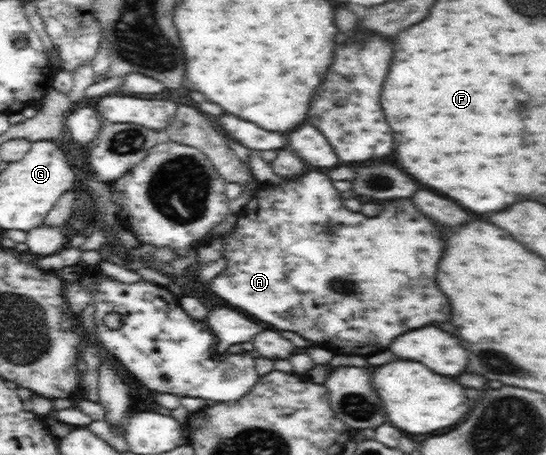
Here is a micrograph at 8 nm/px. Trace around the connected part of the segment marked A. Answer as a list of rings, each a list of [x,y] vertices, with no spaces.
[[[309,172],[293,182],[283,184],[281,188],[279,186],[259,186],[255,190],[253,198],[249,200],[243,216],[235,225],[237,228],[235,228],[233,236],[225,238],[225,246],[223,246],[225,247],[223,256],[227,258],[227,270],[211,282],[211,290],[219,298],[223,298],[229,306],[247,310],[277,330],[297,332],[299,336],[303,336],[307,340],[315,340],[323,348],[327,348],[335,354],[353,354],[355,346],[357,348],[365,348],[365,346],[385,348],[399,336],[399,332],[423,328],[431,322],[439,322],[439,324],[449,322],[449,302],[445,302],[445,296],[441,294],[441,290],[437,290],[437,280],[433,278],[433,274],[437,274],[437,262],[441,262],[441,238],[437,238],[437,226],[431,222],[431,218],[419,214],[419,210],[413,206],[413,202],[409,198],[391,200],[391,202],[383,204],[383,212],[379,216],[367,218],[367,216],[351,212],[343,206],[339,192],[335,190],[335,186],[331,184],[331,180],[325,174]]]

